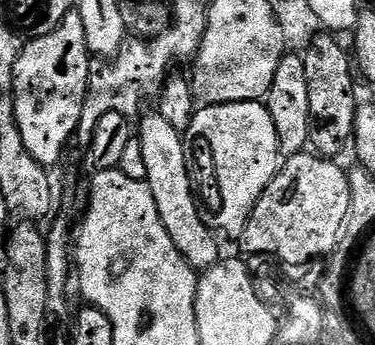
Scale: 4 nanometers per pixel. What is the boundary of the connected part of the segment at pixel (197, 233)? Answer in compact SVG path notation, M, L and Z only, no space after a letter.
M159 113L140 116L141 128L135 137L143 149L143 162L147 168L144 182L151 189L152 197L159 211L160 220L171 236L171 241L179 249L180 255L194 267L194 270L208 270L220 260L219 245L208 227L203 223L189 179L189 159L185 156L182 132L167 125Z

